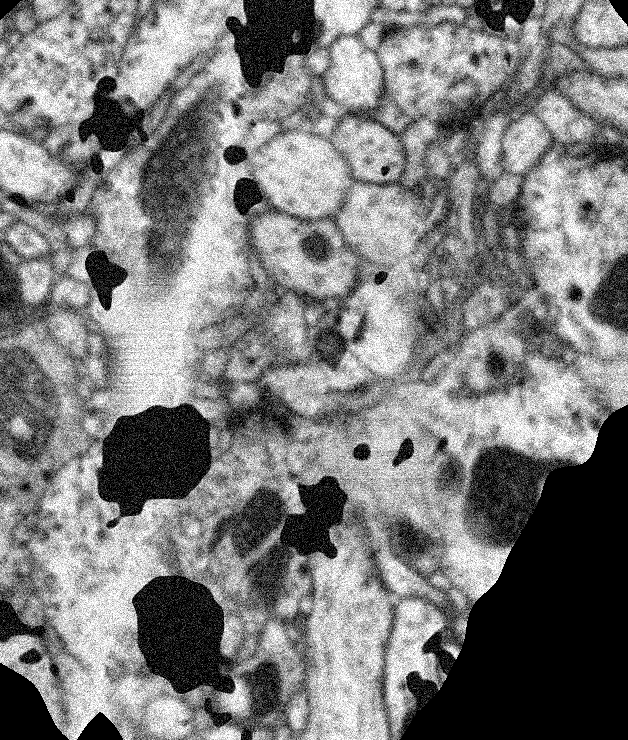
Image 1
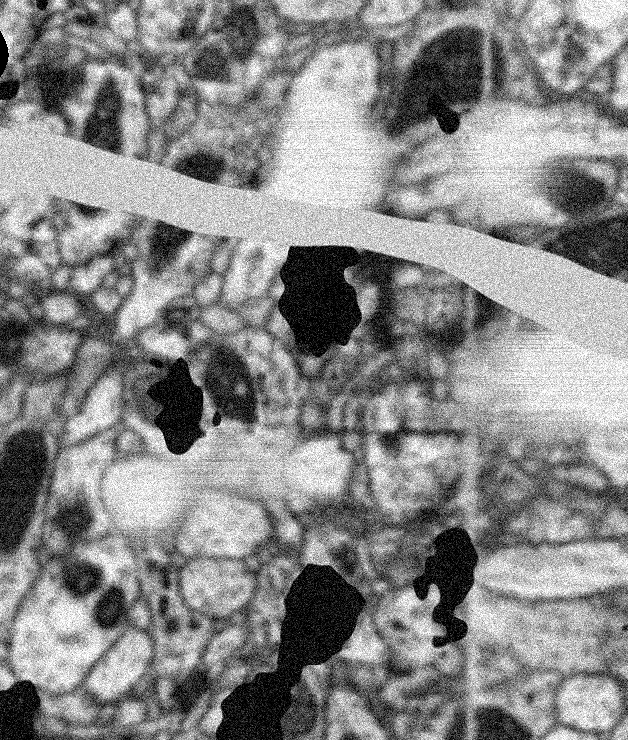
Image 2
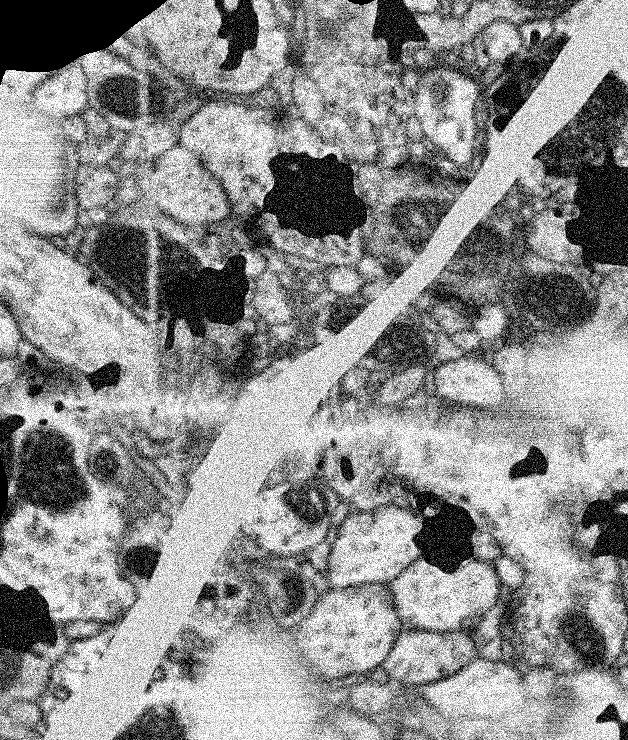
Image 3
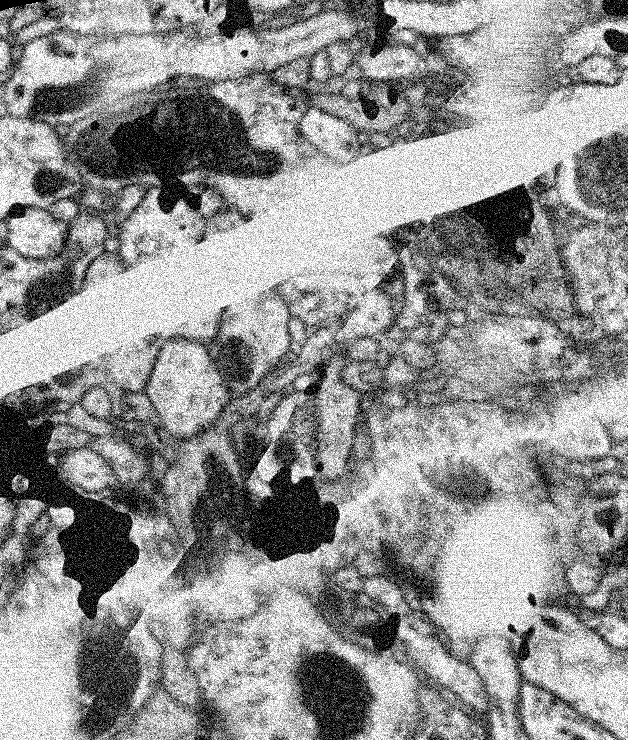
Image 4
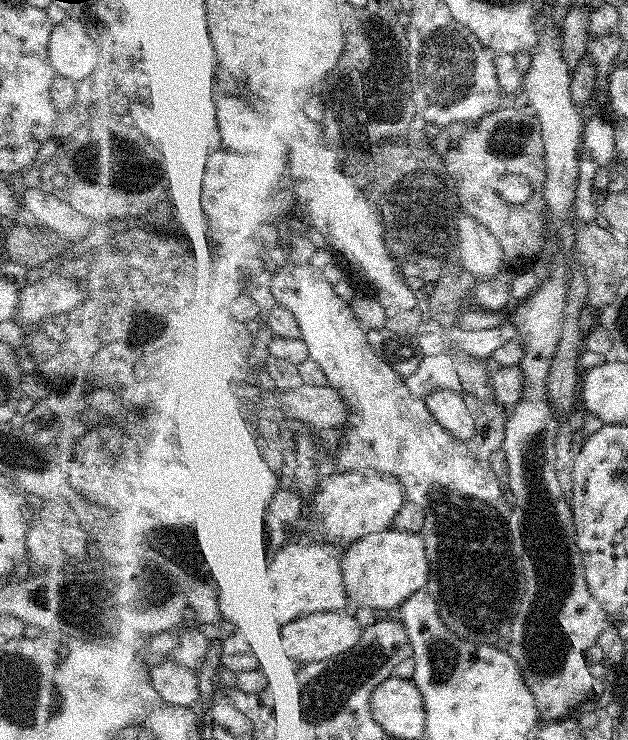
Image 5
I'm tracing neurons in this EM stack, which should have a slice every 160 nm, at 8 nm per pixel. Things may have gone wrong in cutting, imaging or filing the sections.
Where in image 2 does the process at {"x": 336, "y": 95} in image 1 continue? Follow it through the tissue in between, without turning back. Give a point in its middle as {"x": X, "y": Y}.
{"x": 114, "y": 673}

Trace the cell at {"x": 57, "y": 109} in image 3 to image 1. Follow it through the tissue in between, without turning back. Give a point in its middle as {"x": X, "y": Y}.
{"x": 169, "y": 717}

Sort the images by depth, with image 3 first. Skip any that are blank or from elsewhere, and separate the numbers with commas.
3, 1, 4, 5, 2

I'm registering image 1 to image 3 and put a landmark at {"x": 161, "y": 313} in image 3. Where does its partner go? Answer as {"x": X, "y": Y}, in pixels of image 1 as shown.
{"x": 291, "y": 507}

